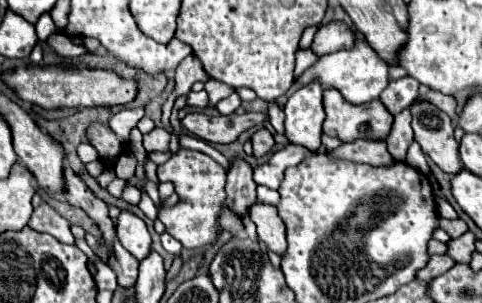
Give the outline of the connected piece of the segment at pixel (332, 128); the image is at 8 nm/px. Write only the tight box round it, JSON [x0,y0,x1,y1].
[323,88,393,142]

